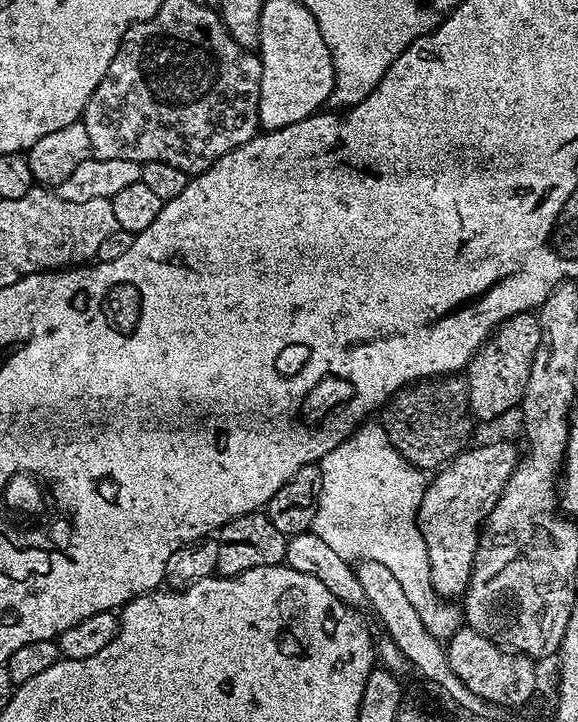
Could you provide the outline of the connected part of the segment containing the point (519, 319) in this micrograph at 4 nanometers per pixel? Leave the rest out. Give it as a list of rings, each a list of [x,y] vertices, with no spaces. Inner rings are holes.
[[[532,312],[514,314],[492,329],[488,339],[473,354],[466,369],[470,390],[468,411],[477,421],[496,420],[519,405],[530,378],[530,366],[539,341],[540,317]]]

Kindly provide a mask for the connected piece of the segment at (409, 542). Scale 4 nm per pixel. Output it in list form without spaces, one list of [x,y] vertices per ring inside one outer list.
[[[365,422],[352,435],[347,436],[338,447],[330,450],[319,462],[322,474],[322,486],[318,494],[318,510],[314,514],[311,532],[318,534],[334,554],[349,562],[373,560],[380,562],[398,578],[403,593],[410,598],[410,605],[418,612],[422,625],[430,635],[437,638],[447,638],[462,626],[462,612],[455,603],[449,602],[436,591],[430,578],[430,558],[426,554],[426,544],[416,522],[416,513],[424,491],[428,488],[425,473],[414,467],[386,438],[386,430],[378,422]]]

